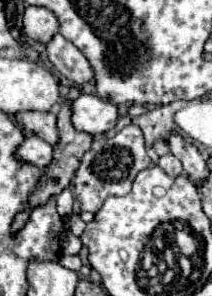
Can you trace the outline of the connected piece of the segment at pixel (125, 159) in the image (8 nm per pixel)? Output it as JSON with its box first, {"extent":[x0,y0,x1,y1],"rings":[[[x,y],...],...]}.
{"extent":[73,124,151,214],"rings":[[[135,124],[125,126],[113,138],[95,140],[91,150],[83,156],[81,166],[73,178],[73,188],[81,202],[81,210],[95,214],[103,206],[105,198],[129,194],[135,176],[149,166],[151,166],[151,158],[147,156],[147,150],[145,150],[143,132]]]}

